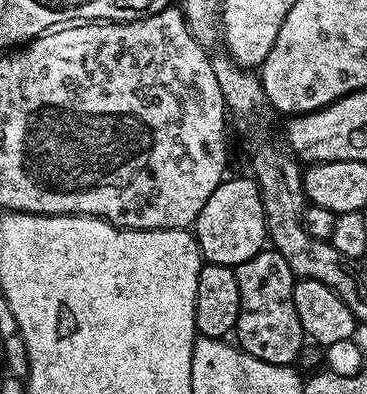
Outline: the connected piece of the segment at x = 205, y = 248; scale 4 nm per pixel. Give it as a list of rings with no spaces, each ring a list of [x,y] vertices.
[[[250,175],[245,177],[227,176],[208,195],[200,215],[196,215],[192,232],[203,262],[207,265],[229,265],[236,267],[248,263],[252,255],[261,253],[267,248],[267,228],[264,203],[261,201],[259,187]]]

